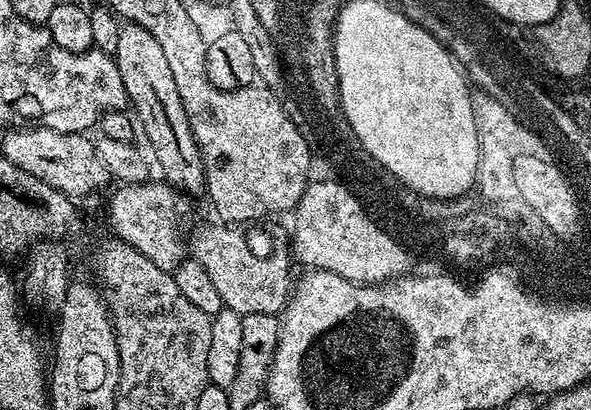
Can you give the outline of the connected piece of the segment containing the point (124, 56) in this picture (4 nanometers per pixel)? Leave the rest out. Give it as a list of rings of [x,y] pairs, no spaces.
[[[125,23],[123,27],[116,36],[114,59],[122,78],[122,86],[126,86],[131,111],[139,127],[140,124],[144,127],[144,136],[164,171],[163,179],[185,194],[203,193],[206,187],[202,154],[190,130],[182,98],[178,98],[178,90],[174,86],[174,78],[170,74],[170,65],[166,62],[162,46],[158,46],[158,38],[154,38],[150,30],[142,30],[142,26]]]

